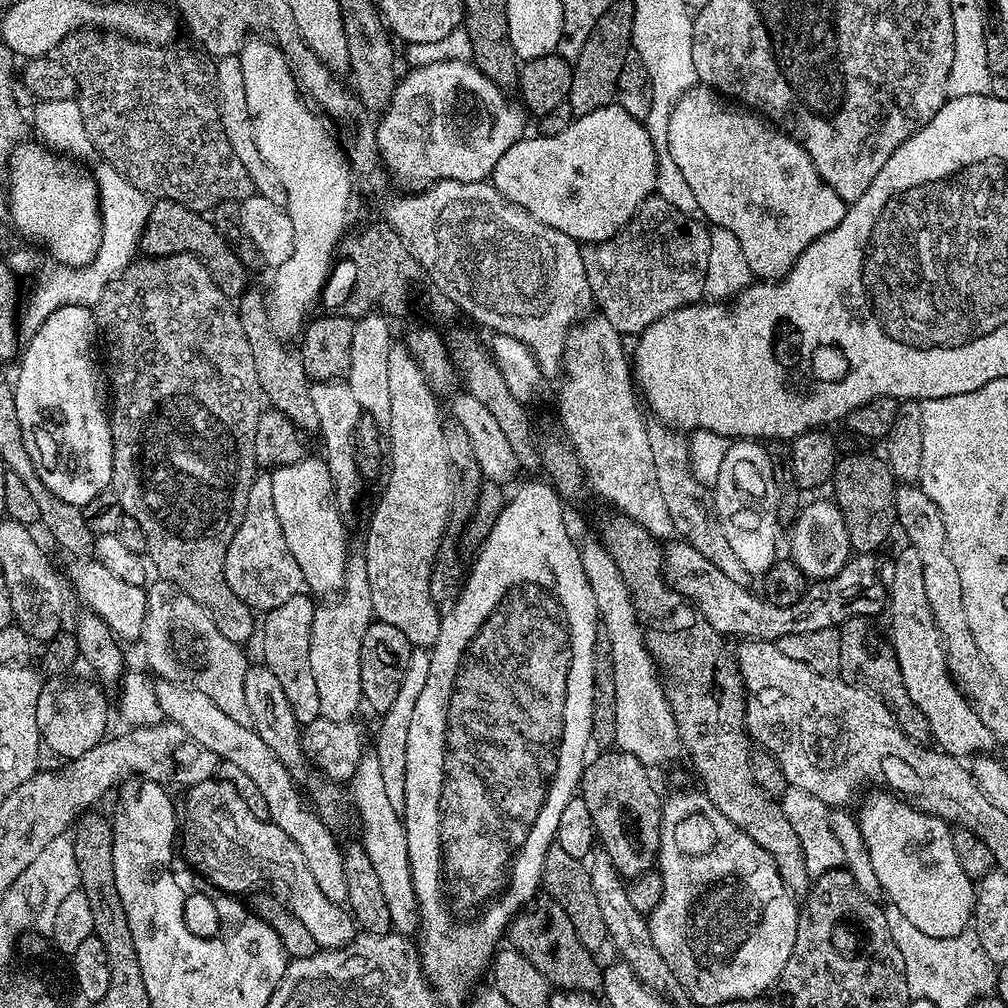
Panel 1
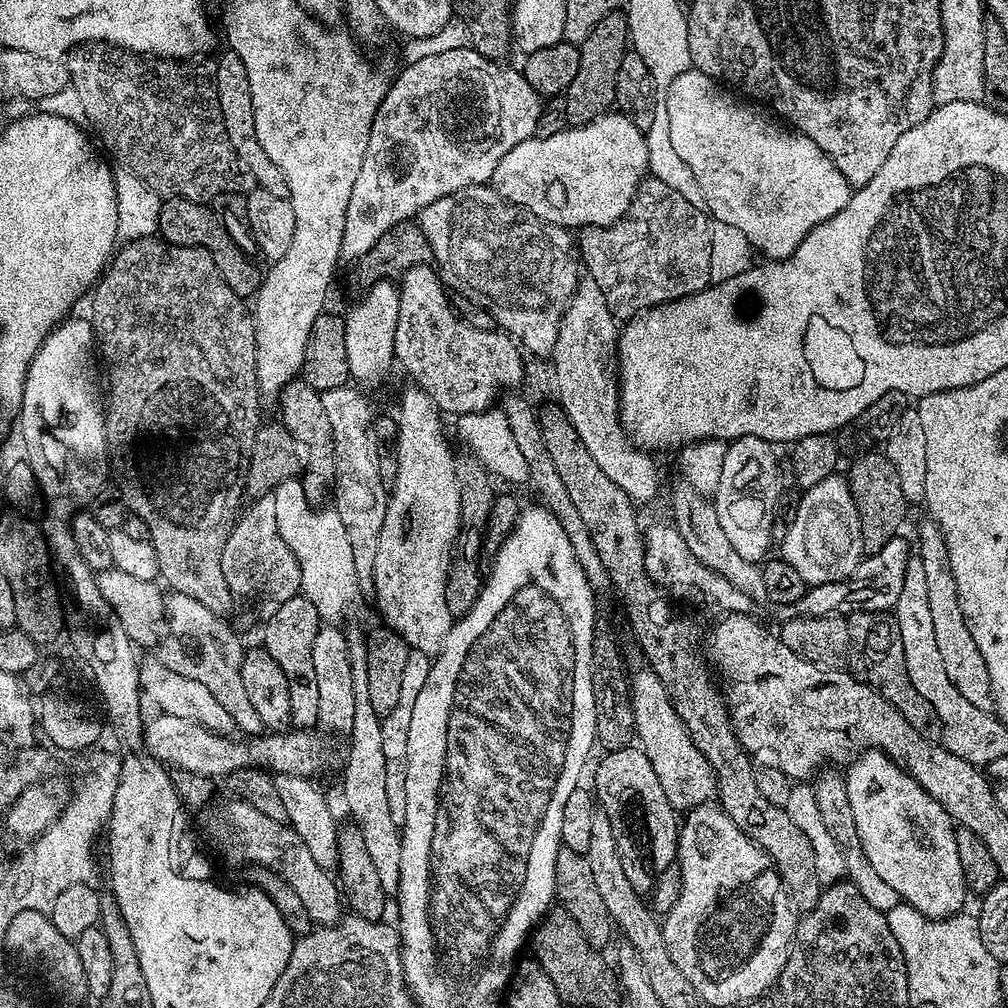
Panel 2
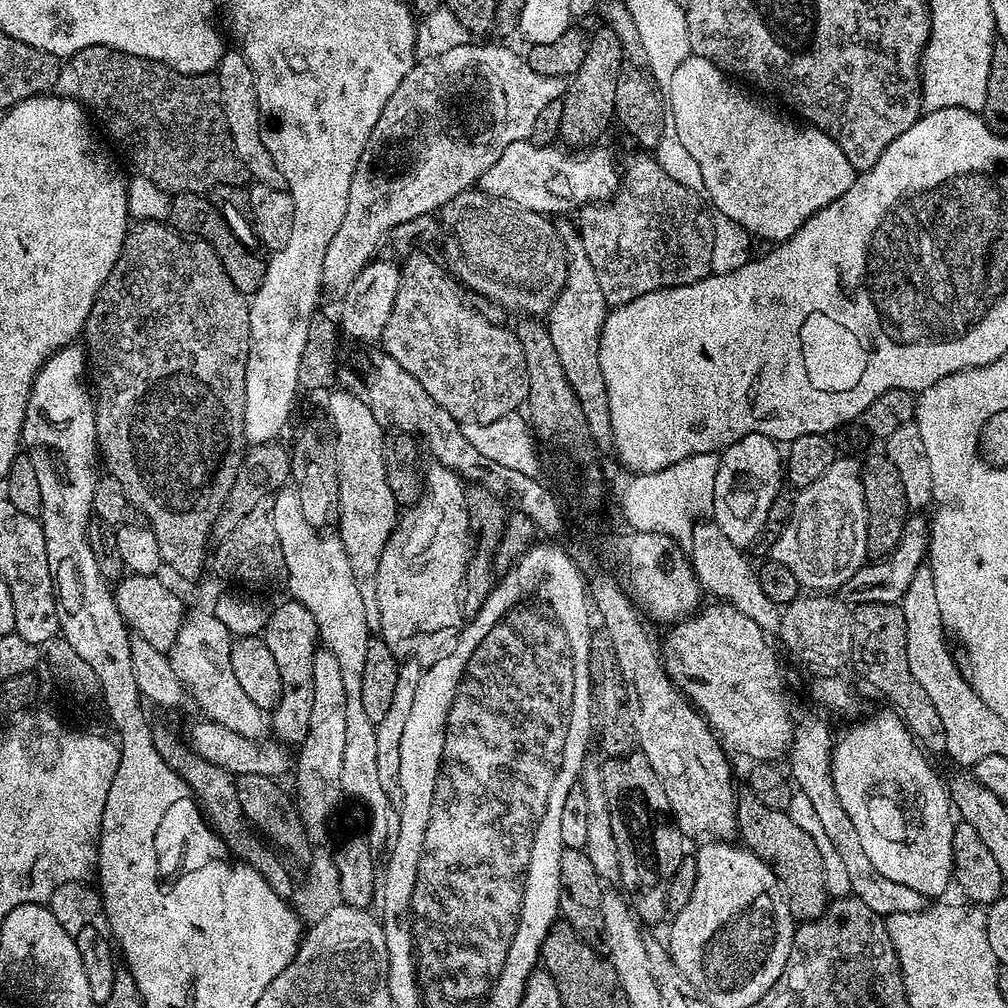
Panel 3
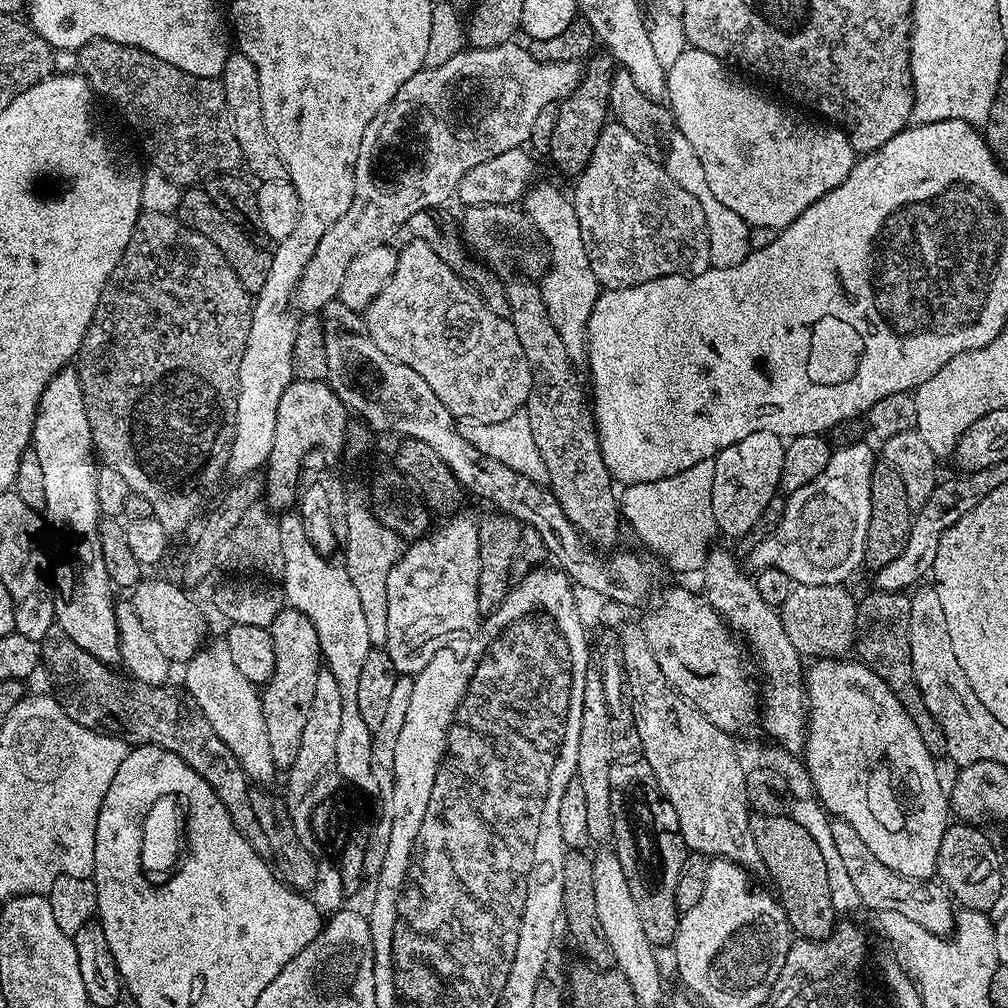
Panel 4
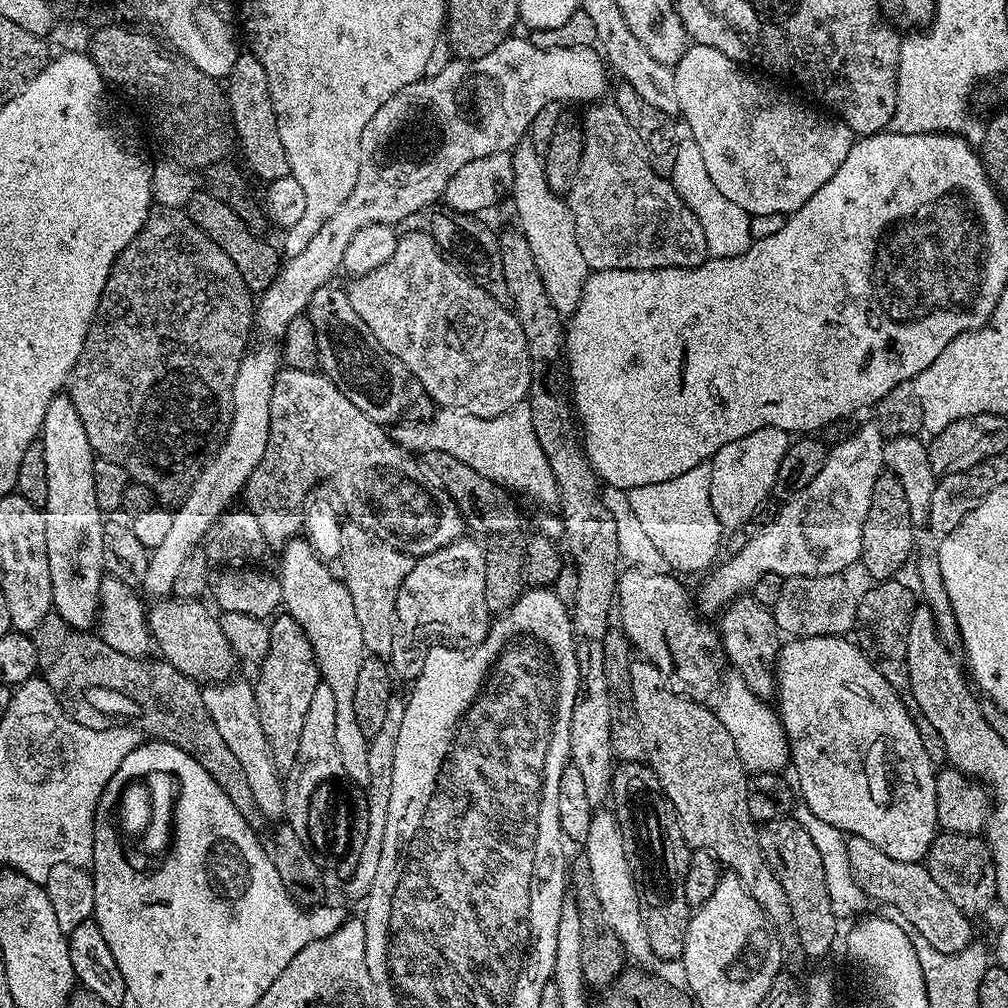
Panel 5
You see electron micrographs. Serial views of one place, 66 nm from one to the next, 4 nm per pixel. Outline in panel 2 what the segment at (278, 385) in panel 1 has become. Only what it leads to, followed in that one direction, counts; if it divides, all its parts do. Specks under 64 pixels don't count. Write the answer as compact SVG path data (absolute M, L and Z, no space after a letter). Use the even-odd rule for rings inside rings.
M303 378L290 381L280 391L278 397L280 403L280 416L285 428L298 438L298 442L304 448L304 471L302 483L306 490L306 498L313 506L320 506L329 499L336 482L336 455L334 454L334 434L330 422L326 418L326 410L322 410L322 398L315 392Z

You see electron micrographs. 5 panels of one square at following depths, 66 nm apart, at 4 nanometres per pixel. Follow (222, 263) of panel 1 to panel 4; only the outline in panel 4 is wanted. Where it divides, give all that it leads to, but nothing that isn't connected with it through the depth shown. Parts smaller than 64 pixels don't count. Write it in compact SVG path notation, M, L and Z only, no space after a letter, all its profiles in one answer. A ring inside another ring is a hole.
M188 186L180 193L180 206L178 209L178 218L187 228L192 228L198 234L210 238L218 250L230 262L234 274L238 274L238 282L250 293L258 293L262 286L266 286L266 278L270 274L270 262L272 261L272 252L264 249L262 245L255 244L248 237L248 232L242 225L227 212L223 212L210 198L210 194L203 187Z

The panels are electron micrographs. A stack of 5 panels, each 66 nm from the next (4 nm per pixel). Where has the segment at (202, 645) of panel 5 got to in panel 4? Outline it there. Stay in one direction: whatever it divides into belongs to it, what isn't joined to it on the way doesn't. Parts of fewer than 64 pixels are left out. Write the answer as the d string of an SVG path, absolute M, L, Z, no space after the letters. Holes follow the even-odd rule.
M141 579L131 589L130 601L138 614L138 619L146 626L147 633L154 637L154 642L162 649L162 654L170 662L187 662L205 643L204 616L200 608L187 596L188 593L179 583L171 584L168 580Z

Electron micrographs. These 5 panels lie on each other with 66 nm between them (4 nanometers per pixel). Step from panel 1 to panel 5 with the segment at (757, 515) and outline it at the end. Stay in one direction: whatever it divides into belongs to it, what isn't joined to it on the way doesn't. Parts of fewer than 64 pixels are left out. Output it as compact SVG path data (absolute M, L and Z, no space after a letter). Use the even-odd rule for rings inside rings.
M777 428L754 430L738 442L726 442L710 461L710 506L718 518L721 529L740 528L755 517L772 496L774 478L778 478L778 466L790 443L789 433Z

